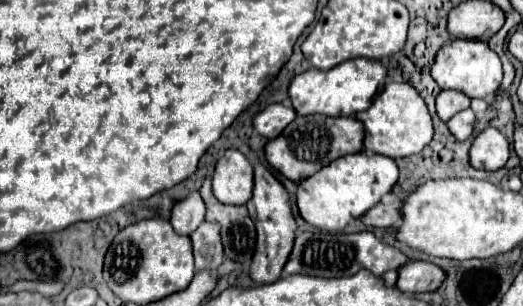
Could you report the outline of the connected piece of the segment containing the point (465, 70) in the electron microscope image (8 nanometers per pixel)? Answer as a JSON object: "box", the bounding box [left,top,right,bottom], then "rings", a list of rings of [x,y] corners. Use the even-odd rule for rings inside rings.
{"box":[432,38,502,98],"rings":[[[452,38],[436,52],[432,78],[442,90],[458,90],[470,98],[486,98],[494,94],[502,82],[502,64],[488,42],[464,42],[462,38]]]}

